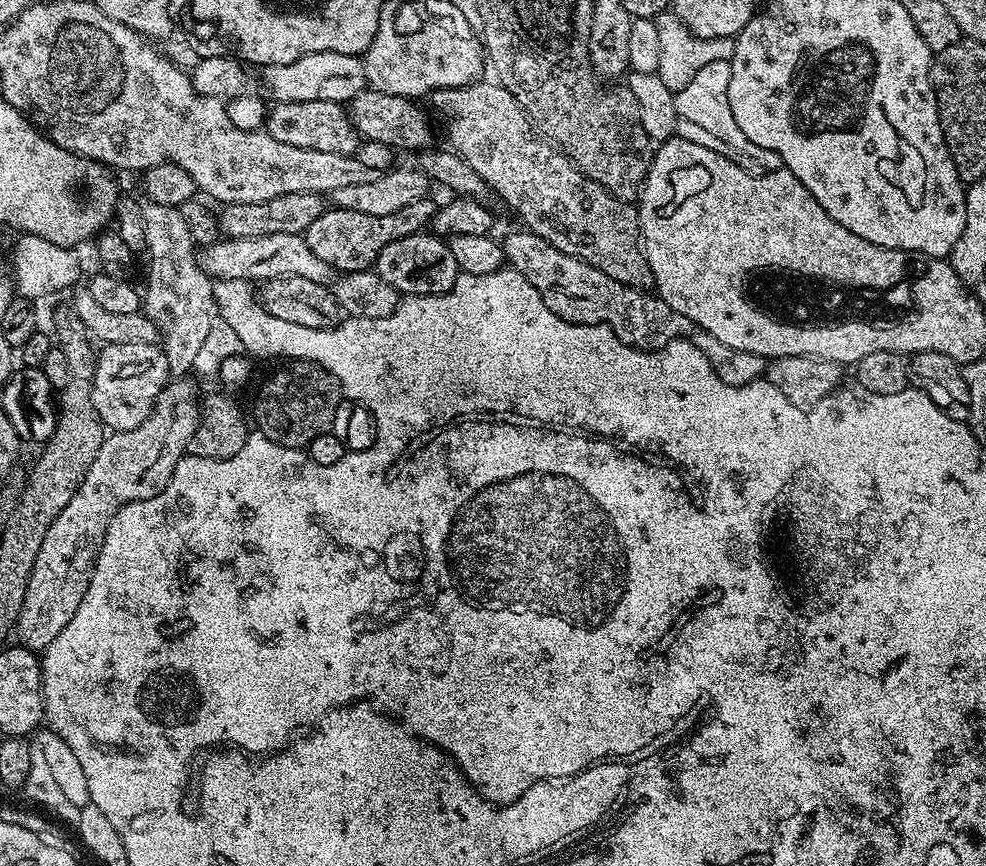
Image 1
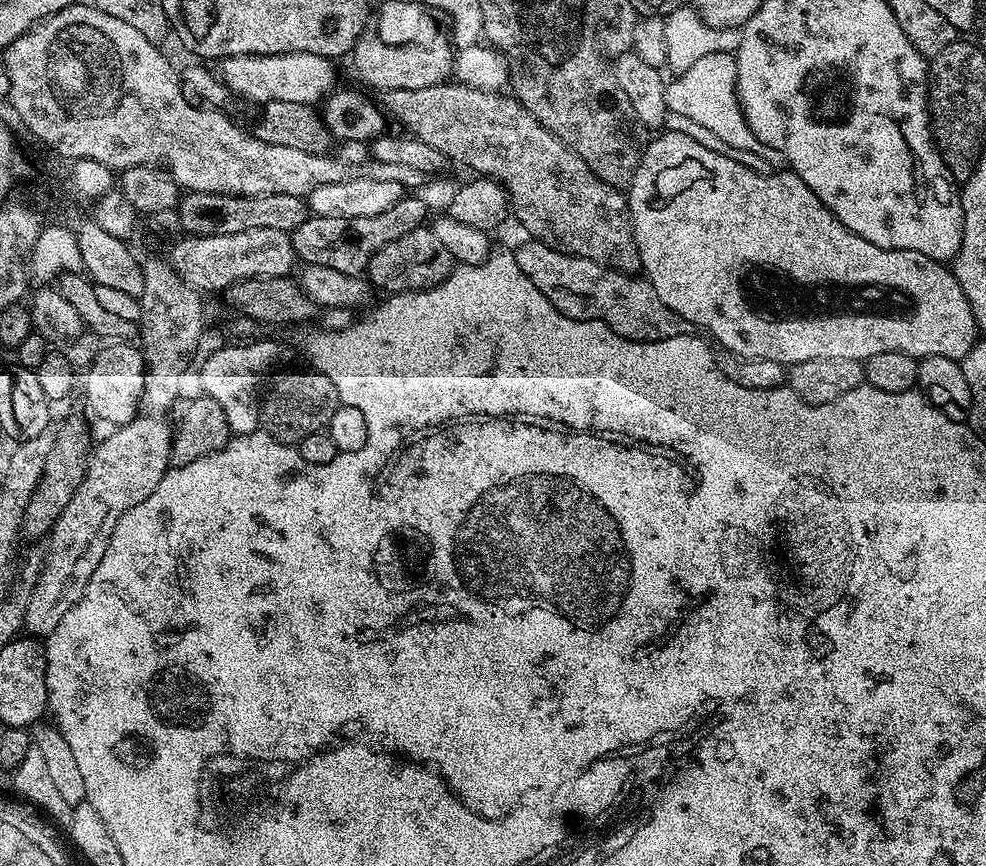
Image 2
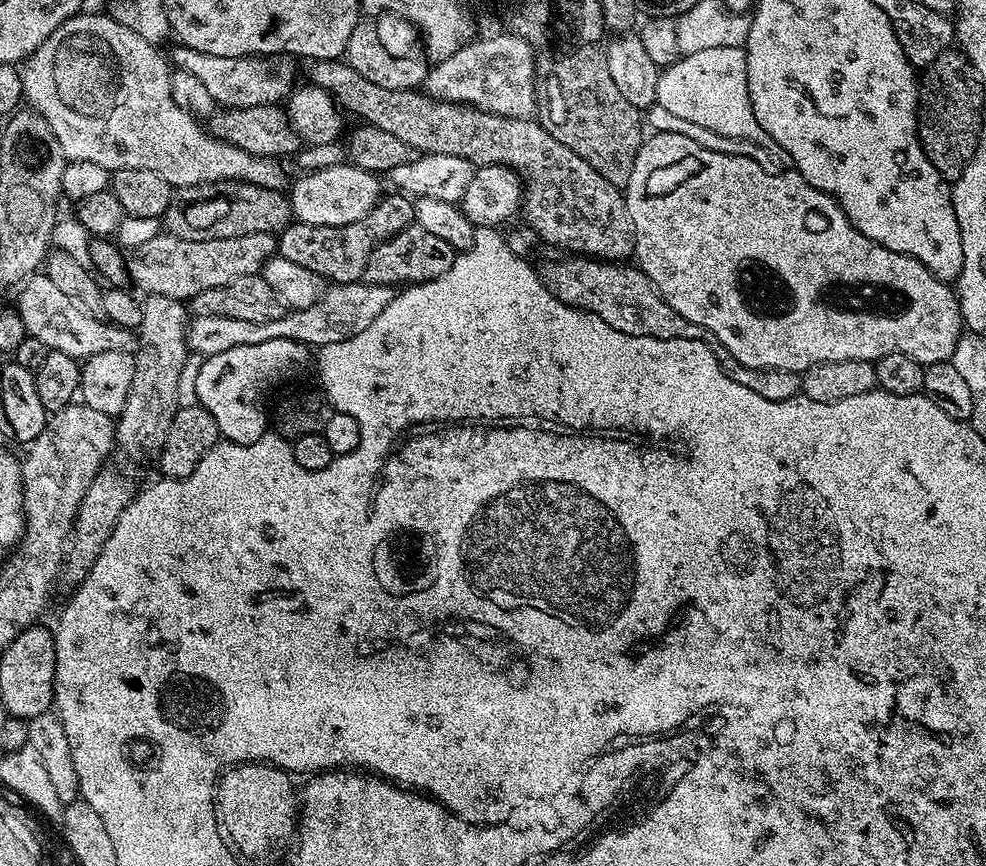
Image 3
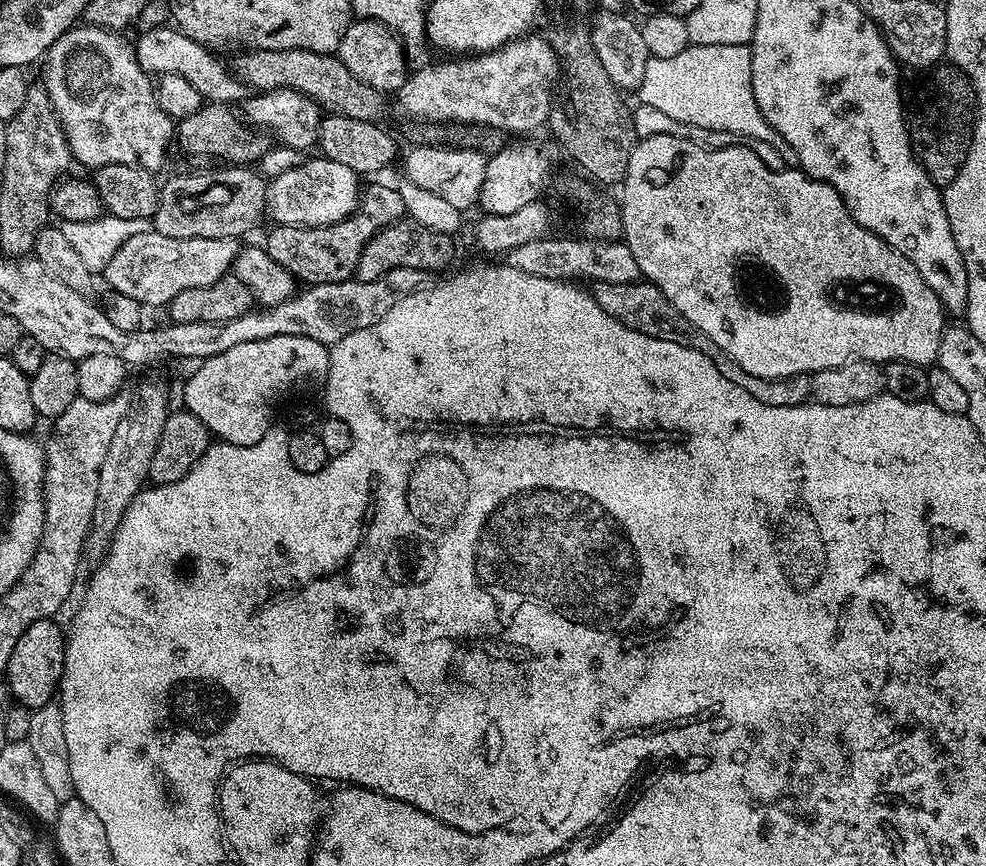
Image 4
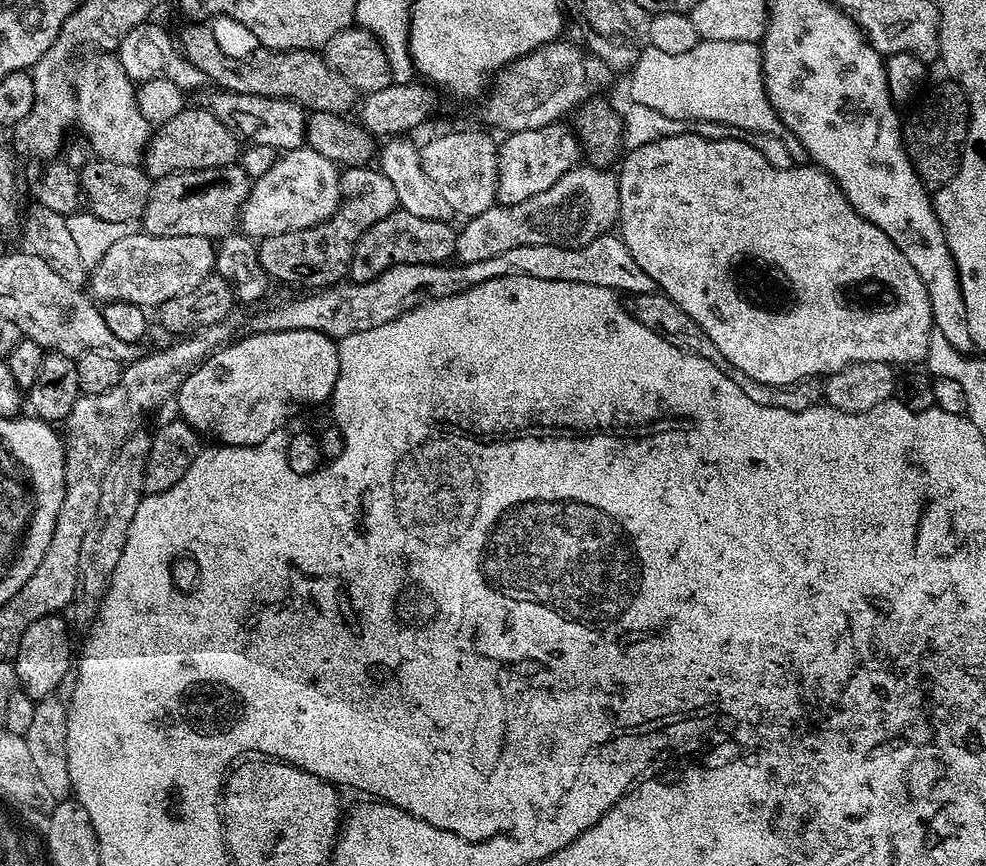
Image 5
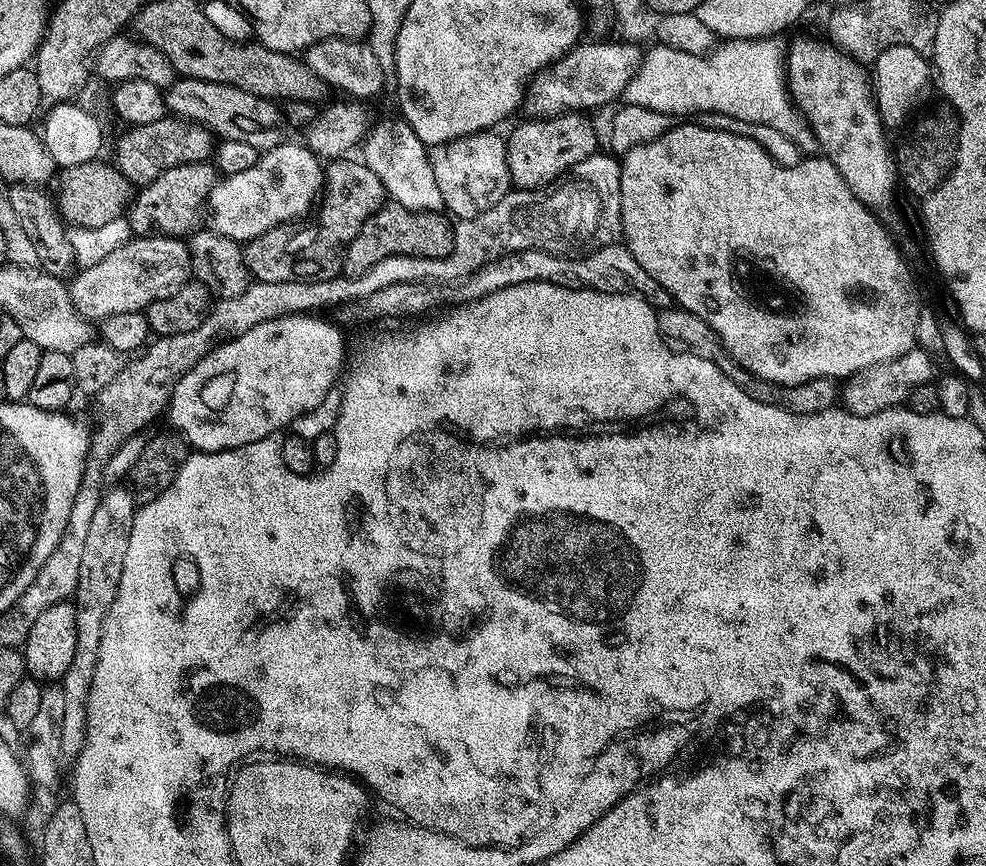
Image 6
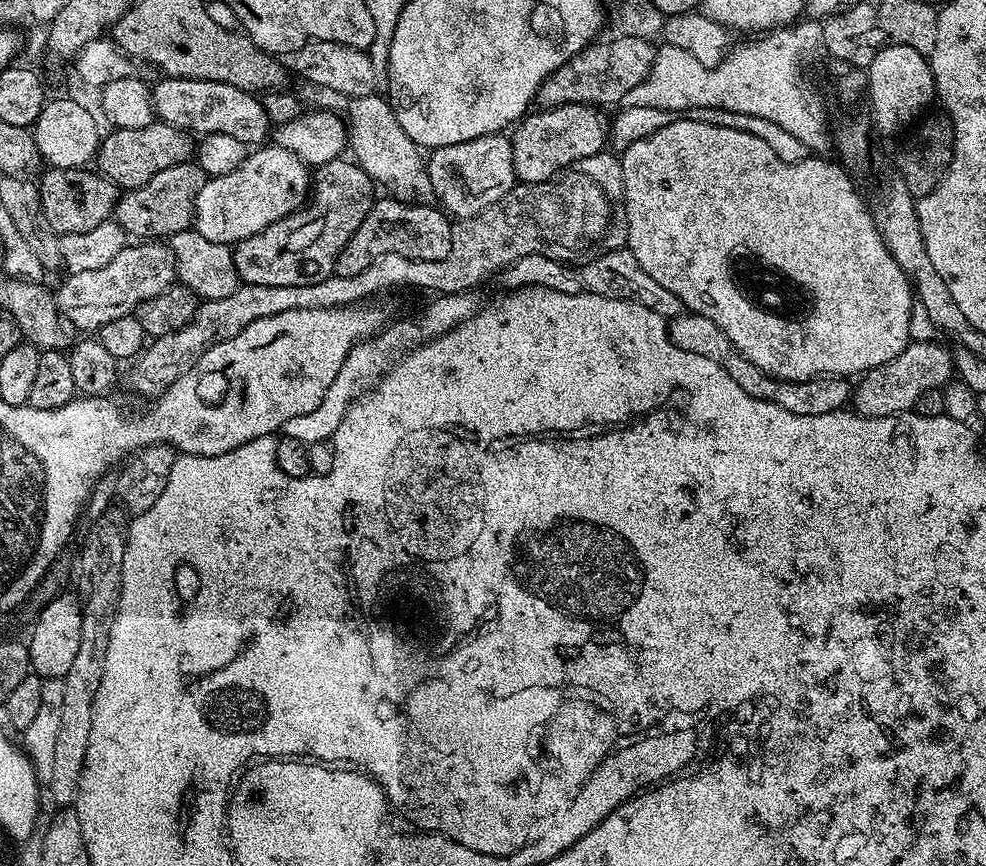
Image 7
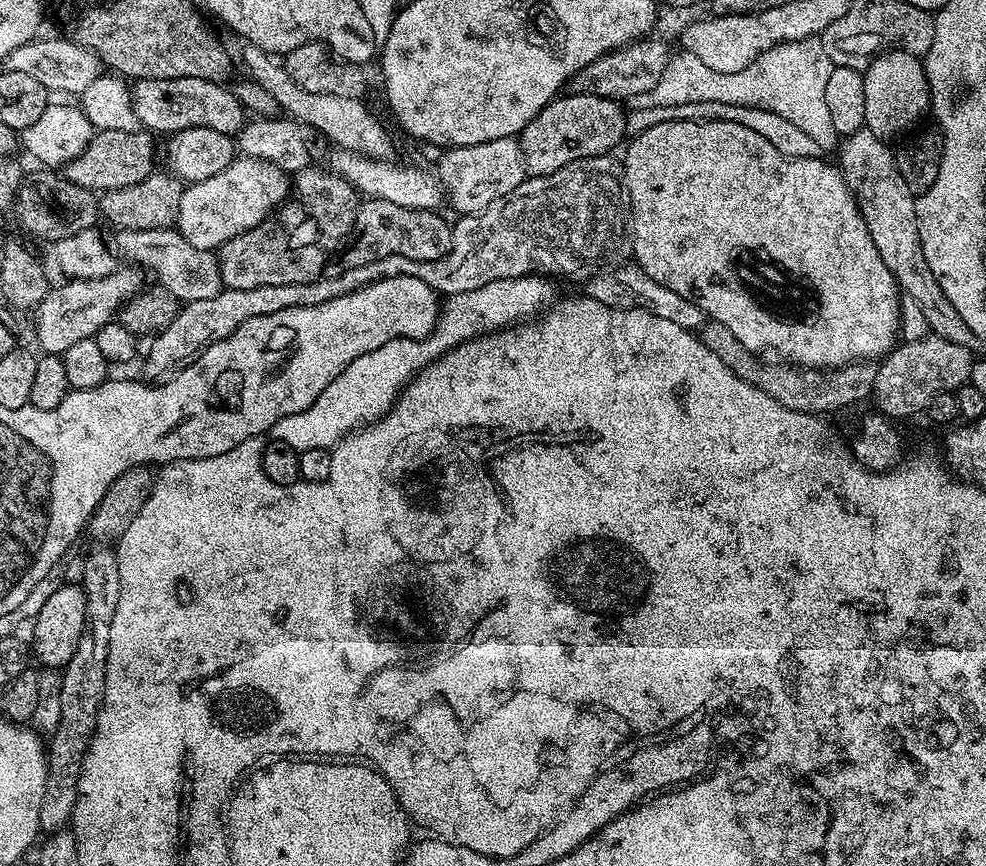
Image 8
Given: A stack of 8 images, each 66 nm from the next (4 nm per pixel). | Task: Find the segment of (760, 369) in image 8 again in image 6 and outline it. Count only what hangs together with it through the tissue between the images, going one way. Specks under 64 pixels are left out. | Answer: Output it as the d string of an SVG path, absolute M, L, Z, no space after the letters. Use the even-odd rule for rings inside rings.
M679 306L662 308L659 309L656 321L660 327L660 333L664 335L664 339L673 348L694 354L706 362L714 362L718 366L718 370L722 370L722 374L726 374L726 378L730 378L730 382L742 386L742 390L746 390L746 394L750 394L750 398L754 398L758 402L766 402L770 406L780 406L785 408L786 411L793 412L799 416L809 416L815 412L824 412L827 408L833 407L837 403L838 384L835 379L819 376L810 382L785 386L771 384L769 380L763 380L754 375L754 373L746 371L737 360L733 360L729 356L728 351L721 344L718 334L714 334L714 330L710 330L710 326L706 322L702 322L702 318L698 318L698 314L694 314L690 310Z

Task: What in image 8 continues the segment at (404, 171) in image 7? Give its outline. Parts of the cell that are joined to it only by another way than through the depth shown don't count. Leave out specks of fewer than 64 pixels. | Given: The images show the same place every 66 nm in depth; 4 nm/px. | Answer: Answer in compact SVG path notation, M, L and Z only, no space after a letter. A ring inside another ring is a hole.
M241 43L238 64L244 67L243 75L262 86L266 93L278 102L281 113L293 120L321 132L328 140L337 144L337 149L355 152L357 156L369 156L375 160L387 160L393 154L392 140L388 132L364 109L364 100L355 96L335 96L334 94L314 94L310 90L302 90L294 78L288 76L283 63L275 55L263 52L256 44Z

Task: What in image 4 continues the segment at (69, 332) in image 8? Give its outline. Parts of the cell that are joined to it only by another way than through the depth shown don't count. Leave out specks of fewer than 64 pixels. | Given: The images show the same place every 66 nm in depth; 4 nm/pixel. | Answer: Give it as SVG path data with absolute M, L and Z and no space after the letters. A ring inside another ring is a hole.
M156 231L134 234L110 258L104 267L103 279L108 279L107 287L118 294L126 294L130 298L138 298L138 302L149 309L167 306L182 290L194 290L194 286L210 286L210 282L218 282L223 276L229 275L230 269L236 263L236 255L242 247L236 238L166 238L166 234Z

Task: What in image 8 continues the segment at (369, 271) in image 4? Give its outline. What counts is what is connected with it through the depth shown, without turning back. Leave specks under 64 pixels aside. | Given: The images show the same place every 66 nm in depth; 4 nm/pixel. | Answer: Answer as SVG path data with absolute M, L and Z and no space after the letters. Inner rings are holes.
M365 199L356 211L354 226L338 251L328 261L327 275L378 262L378 258L414 258L418 262L434 262L442 258L452 245L452 224L440 217L439 211L410 210L406 206L394 206L394 202Z

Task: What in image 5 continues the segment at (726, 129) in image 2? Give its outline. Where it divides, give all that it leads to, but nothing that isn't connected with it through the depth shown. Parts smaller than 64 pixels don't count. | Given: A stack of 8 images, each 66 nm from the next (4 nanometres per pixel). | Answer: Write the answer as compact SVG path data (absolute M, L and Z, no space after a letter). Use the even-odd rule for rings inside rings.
M701 40L686 54L665 54L651 46L639 49L636 65L631 68L628 80L628 100L631 103L642 103L658 110L659 113L672 119L701 120L702 122L722 122L726 126L738 126L744 133L757 132L770 134L770 138L778 138L782 146L790 154L793 165L804 166L809 163L806 146L798 142L798 138L778 118L764 85L764 71L760 57L760 44L750 42L714 42Z

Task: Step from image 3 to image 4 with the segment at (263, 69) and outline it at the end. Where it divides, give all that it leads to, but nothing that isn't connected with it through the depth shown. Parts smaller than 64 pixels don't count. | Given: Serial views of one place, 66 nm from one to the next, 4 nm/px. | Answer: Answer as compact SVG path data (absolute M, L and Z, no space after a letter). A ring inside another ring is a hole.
M148 26L148 29L134 40L136 57L142 70L159 78L166 74L178 74L186 78L194 90L205 101L214 104L231 105L232 100L243 101L246 89L237 76L232 75L232 69L227 63L223 64L216 56L211 56L209 49L181 32L175 26ZM169 27L169 28L168 28Z

